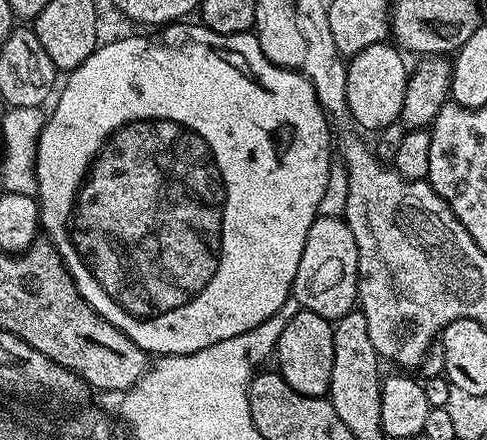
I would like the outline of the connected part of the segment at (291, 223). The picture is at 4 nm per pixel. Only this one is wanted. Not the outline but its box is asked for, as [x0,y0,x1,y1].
[37,22,331,356]

